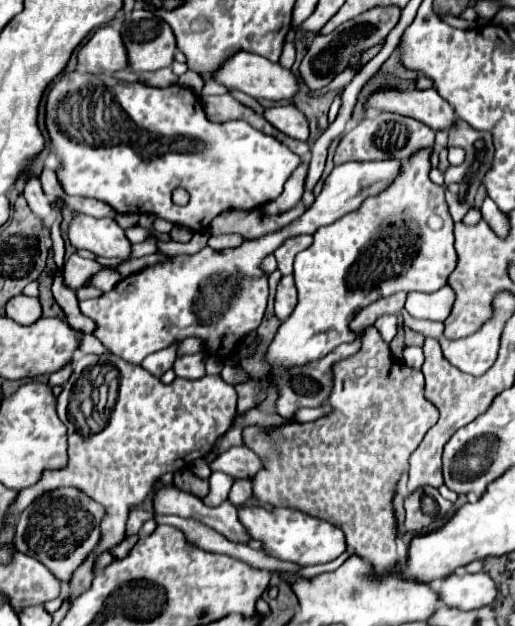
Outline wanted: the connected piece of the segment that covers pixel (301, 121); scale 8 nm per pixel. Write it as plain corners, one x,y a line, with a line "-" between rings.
295,105
269,107
263,115
273,127
283,131
285,135
299,141
309,141
309,121

